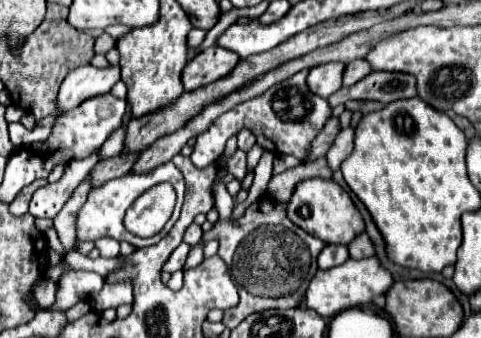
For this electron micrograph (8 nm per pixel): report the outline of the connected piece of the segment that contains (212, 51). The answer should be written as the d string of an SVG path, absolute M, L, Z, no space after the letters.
M211 46L197 54L193 60L189 60L183 68L183 88L189 92L207 86L229 74L237 62L239 56L235 52L221 46Z

